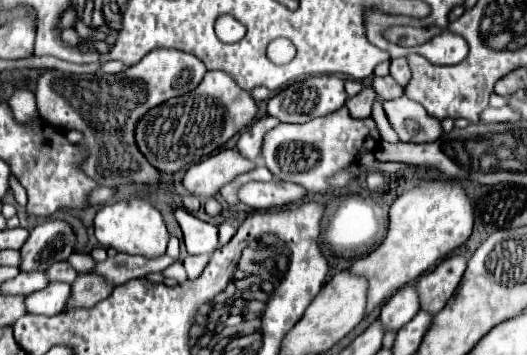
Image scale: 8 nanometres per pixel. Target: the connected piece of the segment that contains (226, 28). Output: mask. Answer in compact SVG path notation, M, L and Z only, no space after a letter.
M220 16L215 22L214 29L221 41L240 41L246 34L245 26L232 16Z

